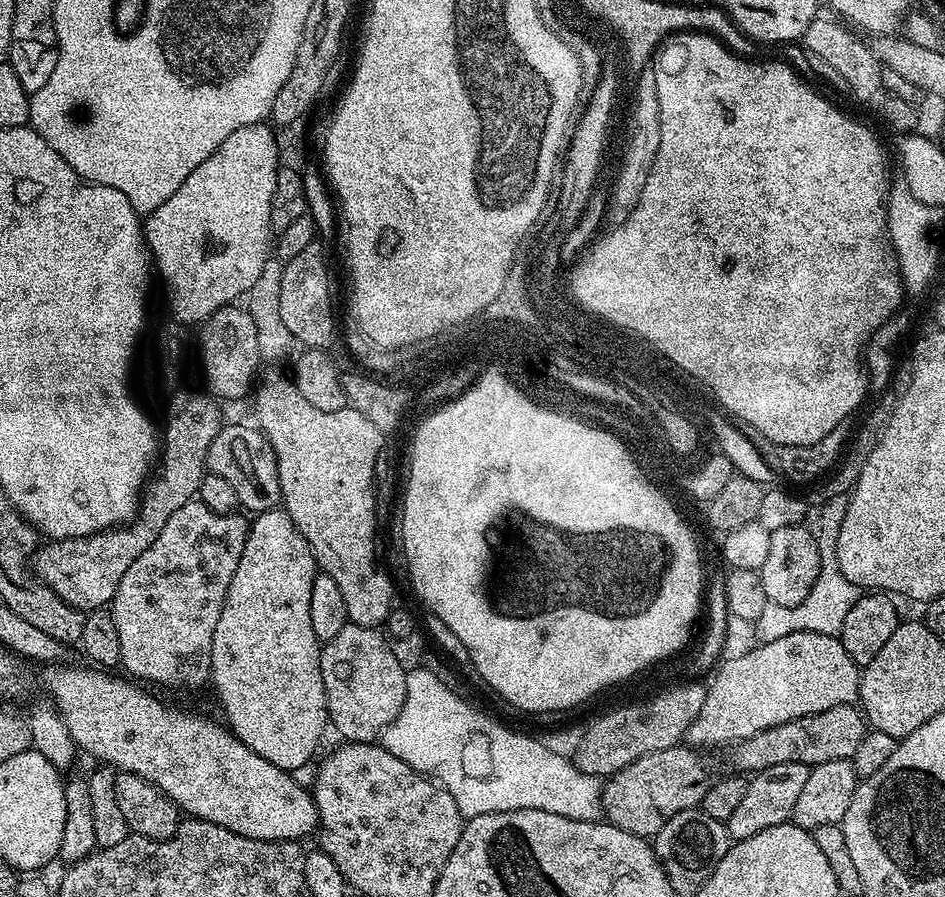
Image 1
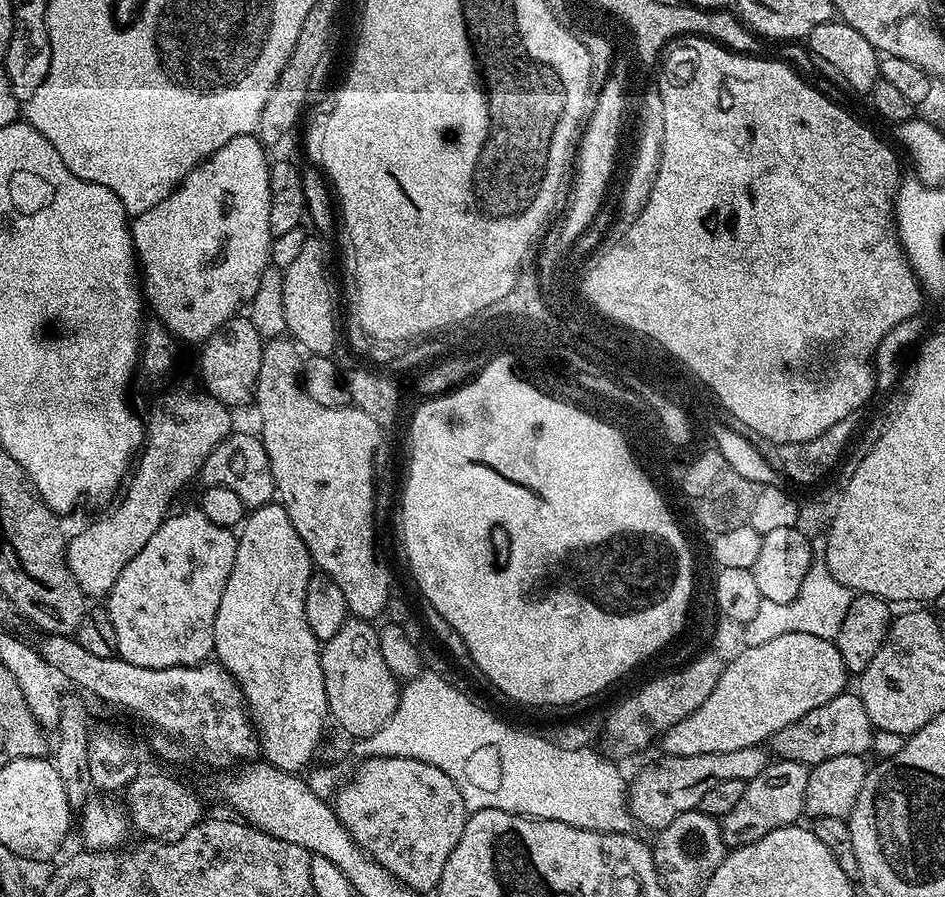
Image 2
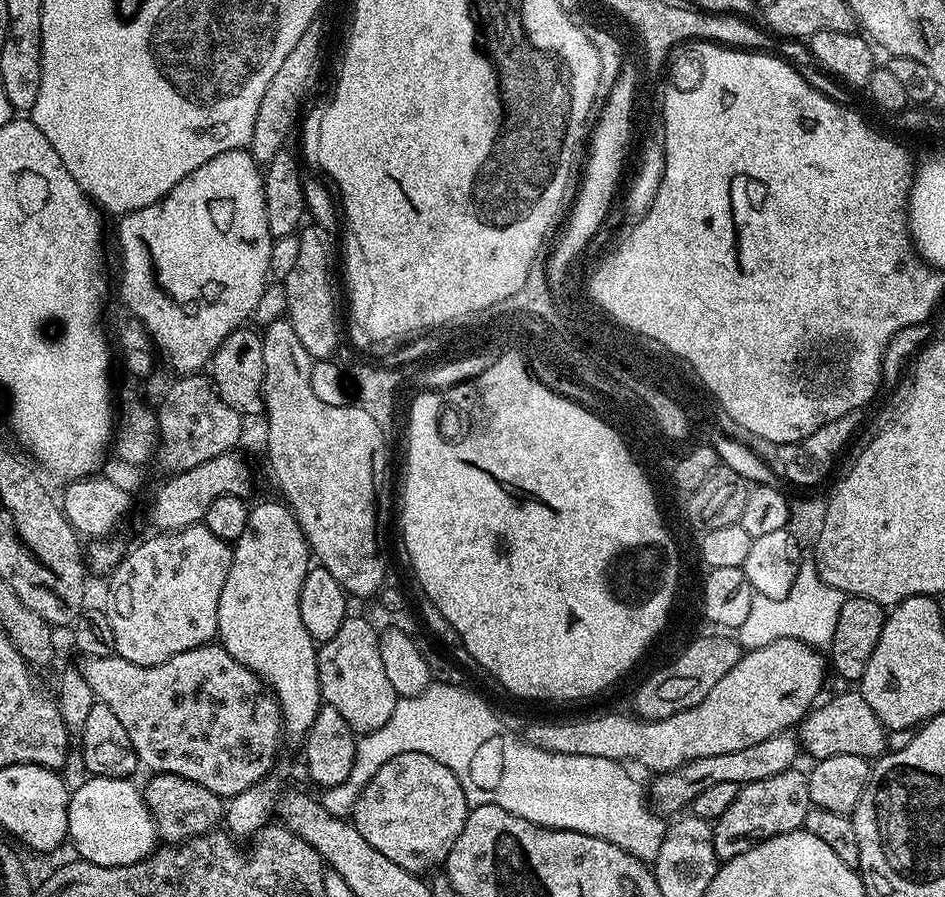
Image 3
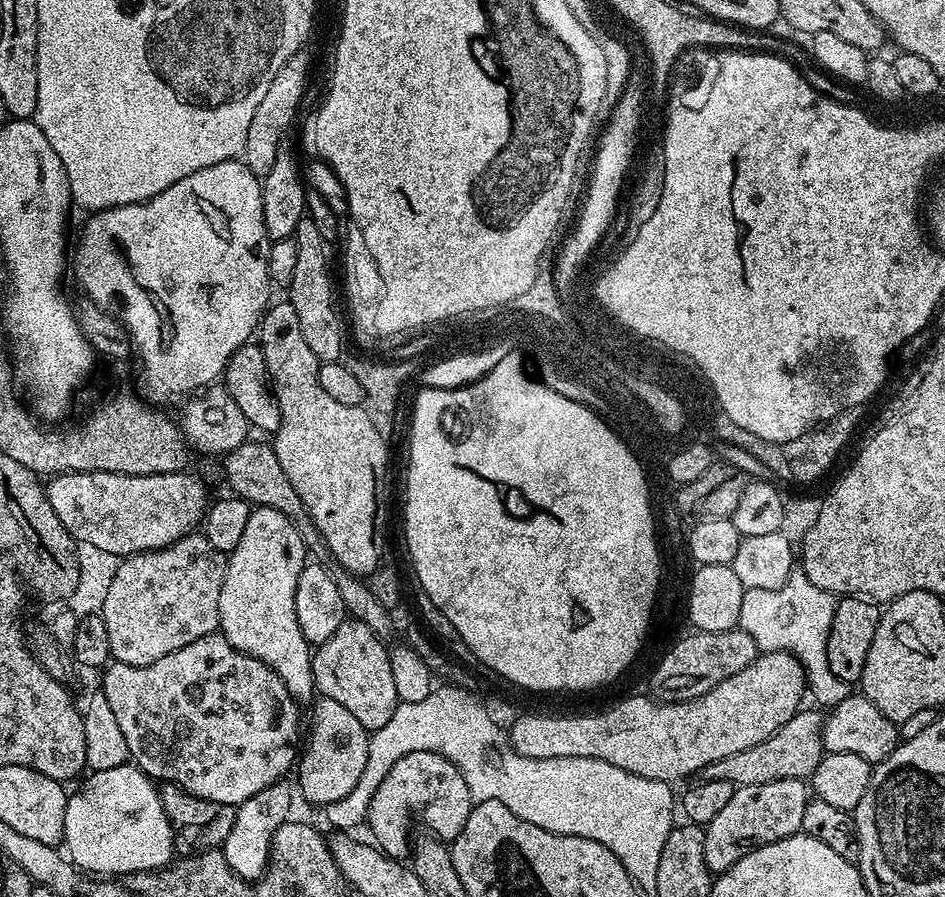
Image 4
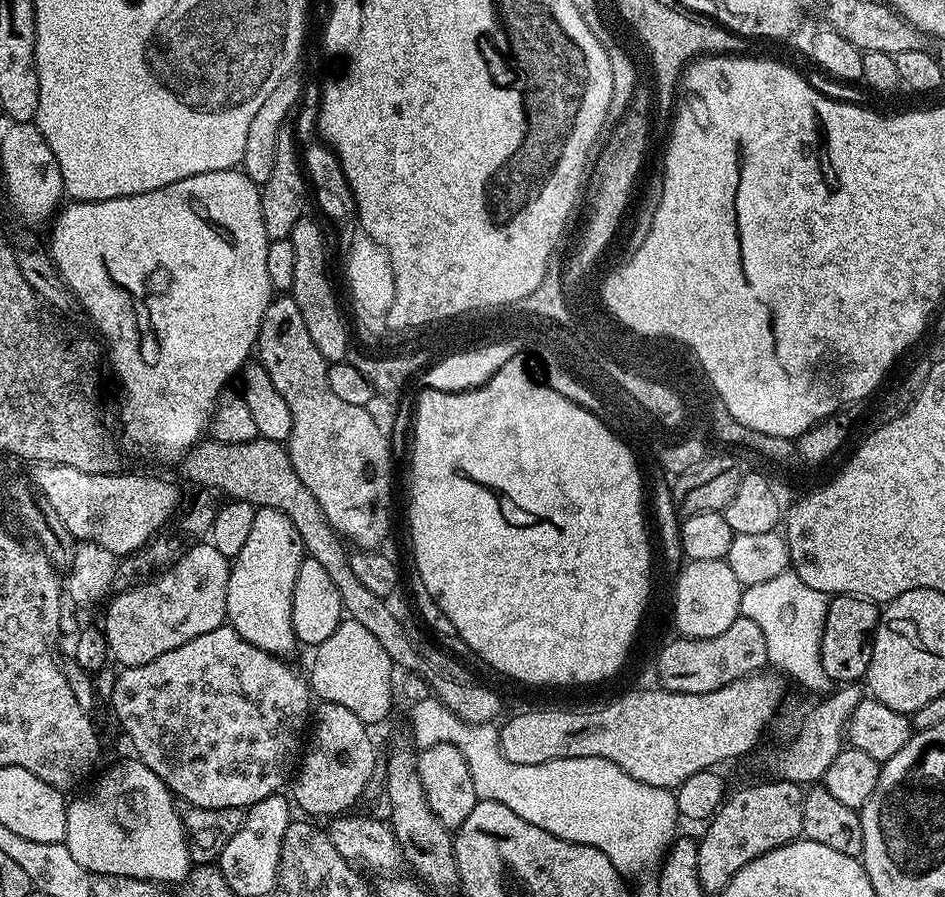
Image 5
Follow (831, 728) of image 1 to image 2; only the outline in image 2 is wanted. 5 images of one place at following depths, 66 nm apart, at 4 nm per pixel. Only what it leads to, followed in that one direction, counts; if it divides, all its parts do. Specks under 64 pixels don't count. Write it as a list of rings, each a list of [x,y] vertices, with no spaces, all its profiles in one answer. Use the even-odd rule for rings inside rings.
[[[846,690],[830,698],[830,702],[810,710],[810,714],[798,718],[798,722],[778,730],[770,741],[770,748],[781,760],[811,766],[826,762],[826,758],[839,758],[841,754],[864,756],[871,753],[873,731],[870,714],[866,714],[866,706],[862,706],[859,695]]]

